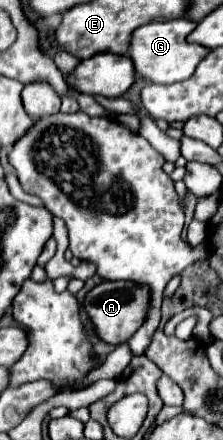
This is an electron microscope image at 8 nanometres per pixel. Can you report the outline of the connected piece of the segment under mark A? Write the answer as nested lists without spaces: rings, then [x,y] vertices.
[[[104,281],[86,293],[82,305],[88,319],[94,325],[96,335],[110,345],[120,345],[120,343],[126,343],[134,335],[134,331],[142,325],[146,317],[148,301],[150,301],[150,295],[146,287],[138,287],[132,281]]]

